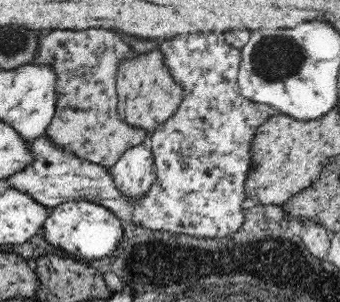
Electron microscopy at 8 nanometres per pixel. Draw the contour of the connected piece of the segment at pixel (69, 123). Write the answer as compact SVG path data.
M93 28L81 32L53 30L43 32L39 38L39 50L31 64L51 66L56 75L55 114L45 132L50 142L76 157L107 168L127 149L147 144L149 135L141 129L127 127L116 110L119 66L139 56L125 44L121 34Z

